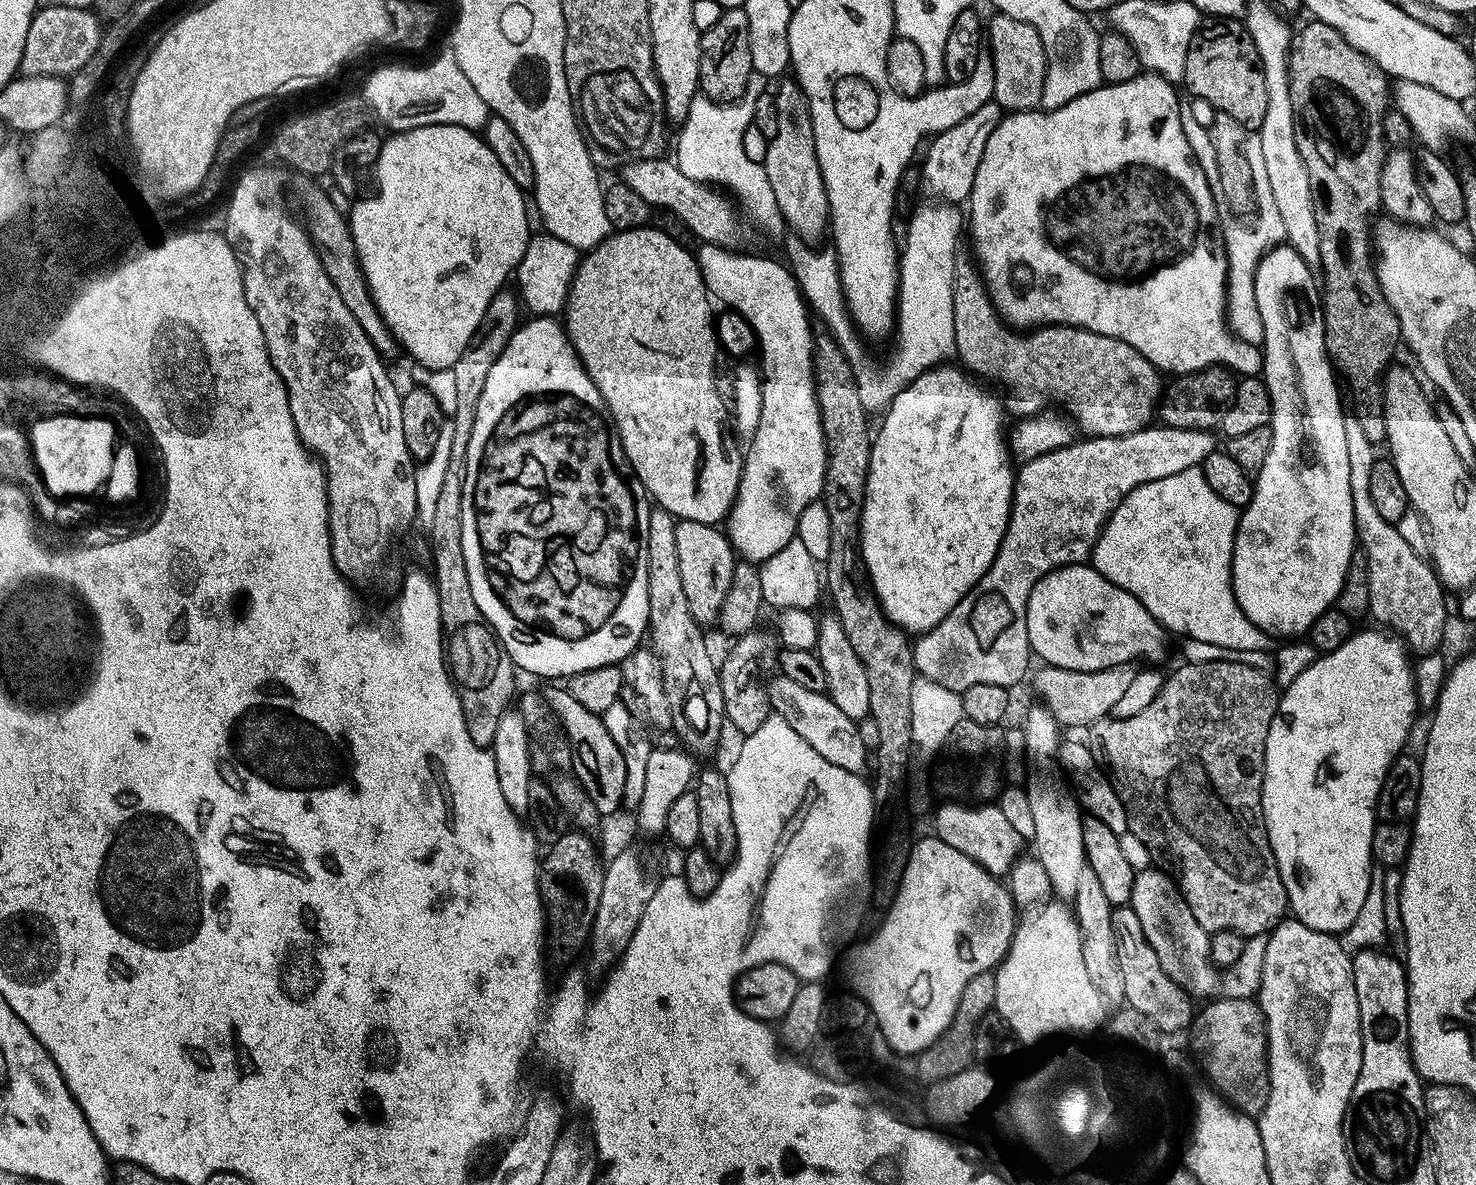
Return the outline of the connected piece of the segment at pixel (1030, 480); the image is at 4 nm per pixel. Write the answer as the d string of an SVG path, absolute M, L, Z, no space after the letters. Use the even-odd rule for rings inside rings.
M1149 426L1121 436L1090 436L1073 439L1071 444L1050 450L1030 462L1020 464L1012 485L1012 509L1006 534L994 562L973 588L934 626L915 641L912 663L921 677L940 683L954 692L964 692L974 682L994 682L1011 689L1028 668L1028 599L1032 588L1056 568L1083 564L1112 517L1117 506L1135 488L1178 474L1187 468L1203 465L1206 454L1217 451L1216 432L1207 428L1169 428Z

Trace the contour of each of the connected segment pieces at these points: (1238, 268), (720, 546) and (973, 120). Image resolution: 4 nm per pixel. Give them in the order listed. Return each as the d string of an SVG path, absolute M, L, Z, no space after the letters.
M1257 179L1257 188L1264 192L1268 206L1261 210L1260 220L1253 230L1238 216L1223 217L1222 239L1224 241L1224 253L1228 259L1228 282L1226 285L1226 323L1235 335L1248 344L1263 345L1264 327L1262 326L1262 314L1258 314L1258 302L1256 301L1254 280L1256 267L1260 264L1260 258L1265 251L1285 239L1282 217L1278 213L1278 206L1273 201L1274 193L1269 190L1270 182L1266 179Z
M677 519L674 543L678 546L678 570L682 573L682 586L686 590L686 602L690 602L690 614L694 614L701 626L715 621L734 566L738 562L727 535L717 525L706 522L690 522Z
M993 102L974 110L970 118L962 118L962 122L950 126L931 141L933 144L929 146L928 157L924 160L924 180L936 195L933 197L944 202L967 201L974 186L974 174L978 174L978 162L982 162L982 154L986 150L986 142L1001 119L1002 109Z

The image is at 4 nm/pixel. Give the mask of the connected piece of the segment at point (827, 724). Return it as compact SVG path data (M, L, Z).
M777 673L770 682L767 681L766 690L768 698L768 706L773 715L781 717L788 726L793 727L795 731L822 758L826 758L828 762L839 766L844 770L850 770L856 775L863 775L866 770L866 764L869 765L866 755L868 749L862 742L859 723L846 717L846 714L834 705L833 700L827 696L827 693L812 691L799 683L788 678L788 676Z

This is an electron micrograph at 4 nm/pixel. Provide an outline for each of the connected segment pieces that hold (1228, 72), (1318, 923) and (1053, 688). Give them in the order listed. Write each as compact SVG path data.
M1208 16L1201 19L1186 54L1183 87L1186 86L1200 100L1205 100L1212 108L1225 112L1236 124L1244 128L1258 130L1262 118L1266 118L1266 78L1260 65L1260 55L1250 38L1247 27L1239 19L1231 16Z
M1353 631L1349 638L1333 652L1317 655L1314 663L1306 670L1302 670L1302 674L1294 678L1290 687L1283 689L1278 700L1276 717L1270 722L1268 731L1268 749L1264 751L1266 771L1262 793L1262 823L1268 830L1268 841L1272 847L1272 853L1276 856L1276 865L1280 868L1280 876L1284 879L1284 885L1288 891L1291 915L1319 932L1347 933L1348 927L1358 918L1358 910L1362 910L1362 902L1366 902L1366 894L1374 879L1372 834L1378 825L1376 799L1380 796L1380 788L1382 792L1385 787L1396 757L1405 751L1404 743L1407 742L1408 735L1412 732L1412 723L1416 720L1416 712L1418 713L1416 681L1410 660L1408 664L1409 653L1395 635L1380 632Z
M1133 663L1118 664L1112 668L1086 672L1040 666L1036 672L1036 684L1040 687L1041 694L1045 696L1043 699L1046 701L1047 707L1051 708L1056 715L1057 724L1065 729L1084 727L1087 729L1111 713L1112 708L1131 685L1137 671L1137 667Z

